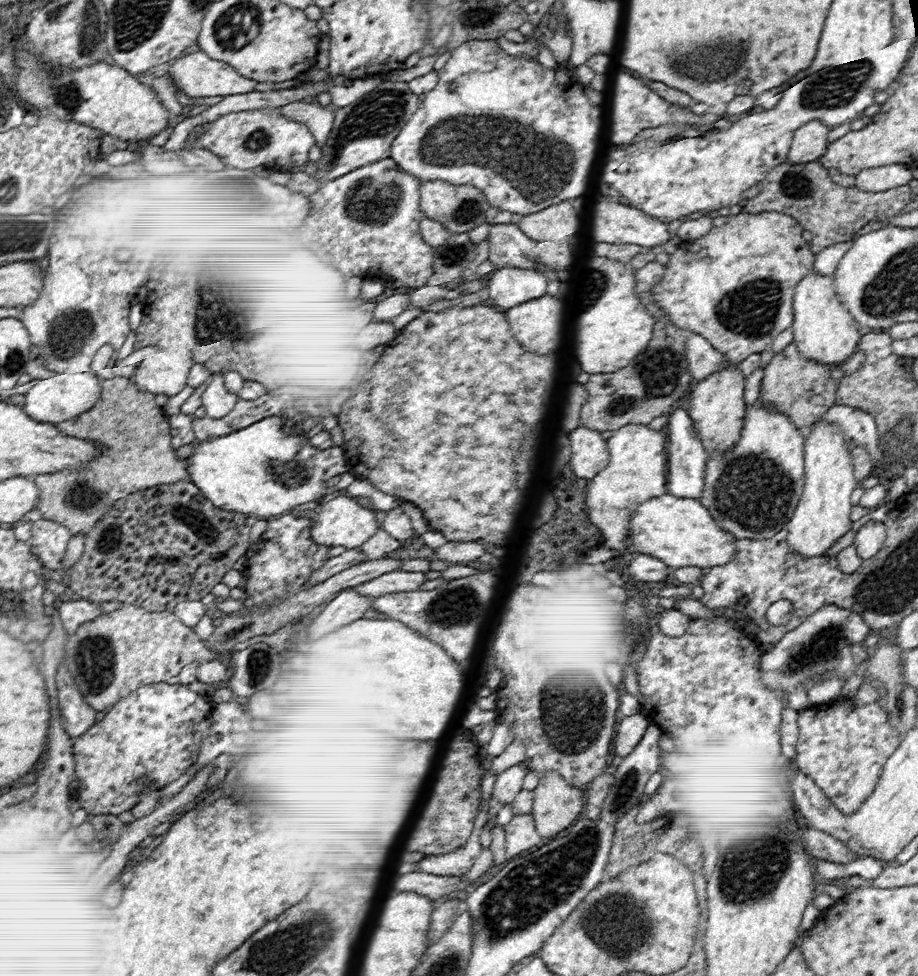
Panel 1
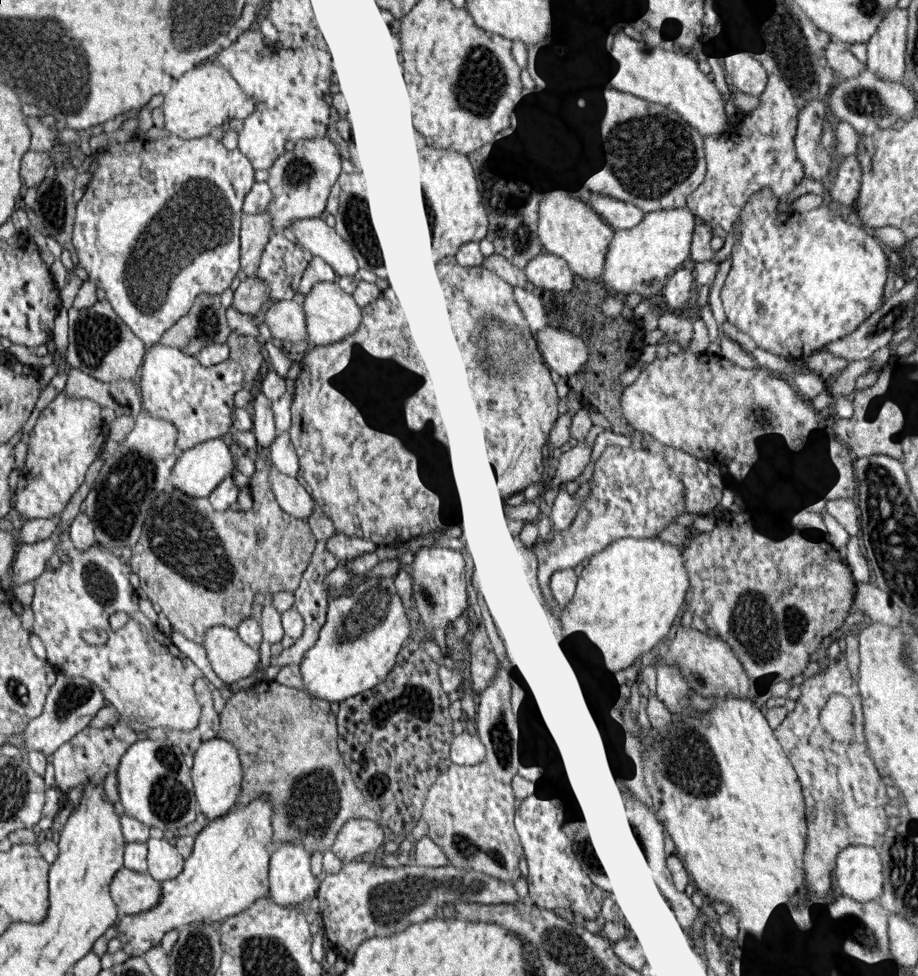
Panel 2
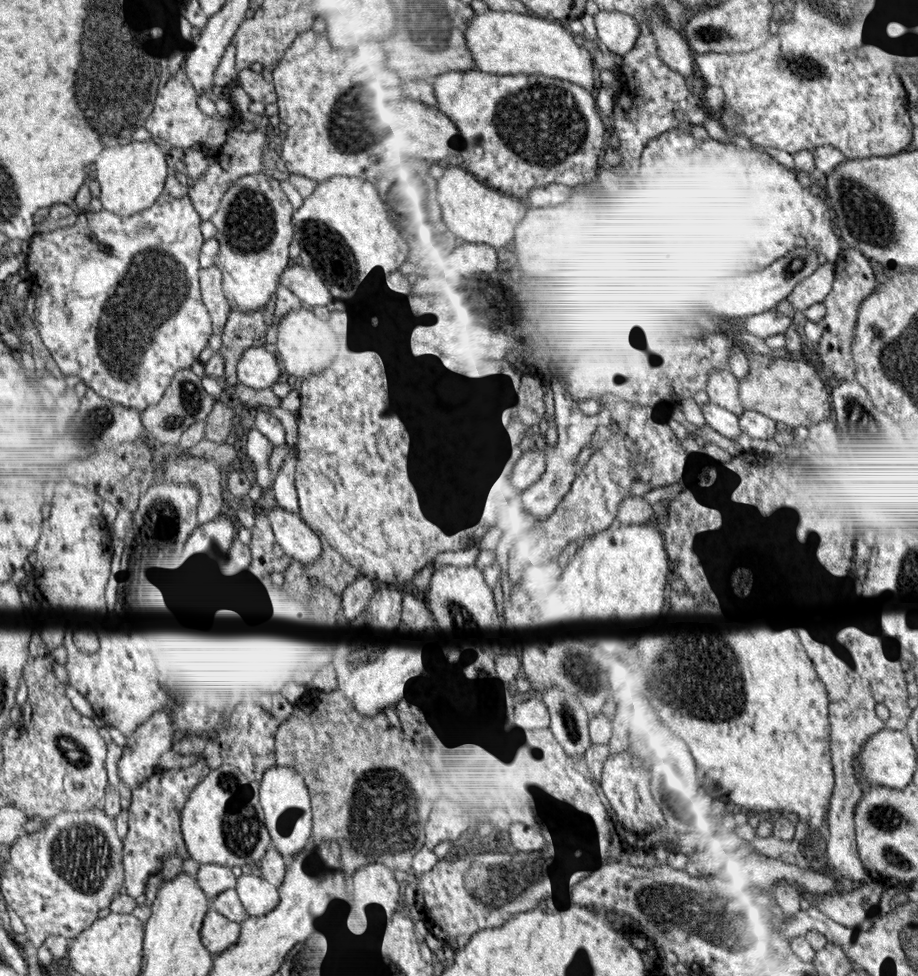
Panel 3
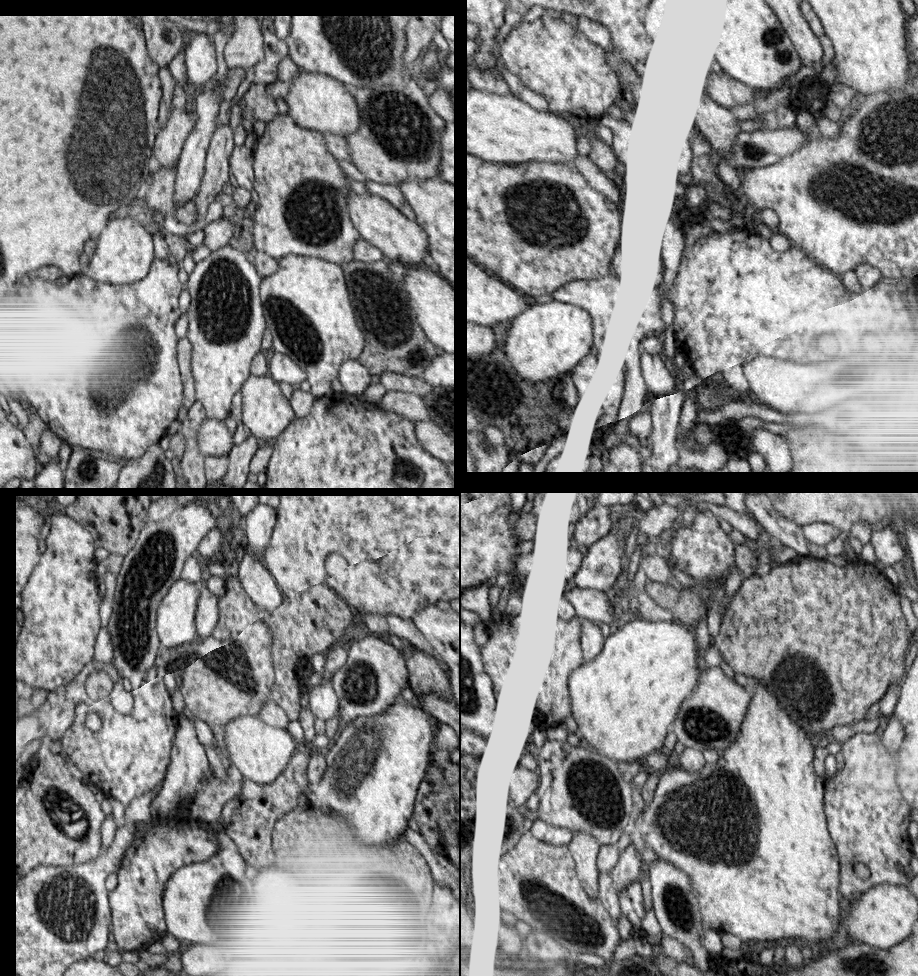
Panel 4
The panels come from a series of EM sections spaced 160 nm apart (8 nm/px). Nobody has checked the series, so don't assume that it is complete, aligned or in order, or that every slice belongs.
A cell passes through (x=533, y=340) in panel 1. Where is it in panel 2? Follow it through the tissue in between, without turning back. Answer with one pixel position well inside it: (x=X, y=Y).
(x=331, y=314)

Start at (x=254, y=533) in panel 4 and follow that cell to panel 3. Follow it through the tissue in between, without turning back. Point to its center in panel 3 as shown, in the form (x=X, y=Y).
(x=284, y=483)

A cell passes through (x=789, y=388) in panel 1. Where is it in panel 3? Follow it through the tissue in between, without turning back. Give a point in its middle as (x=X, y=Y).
(x=430, y=40)

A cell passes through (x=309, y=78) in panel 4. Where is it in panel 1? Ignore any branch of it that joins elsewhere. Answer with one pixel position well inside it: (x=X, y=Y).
(x=824, y=333)

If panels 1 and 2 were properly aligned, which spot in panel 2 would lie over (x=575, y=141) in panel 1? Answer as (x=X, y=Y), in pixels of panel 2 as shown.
(x=204, y=183)

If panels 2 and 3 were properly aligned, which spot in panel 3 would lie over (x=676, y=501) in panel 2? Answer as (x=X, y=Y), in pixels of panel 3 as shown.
(x=660, y=473)

